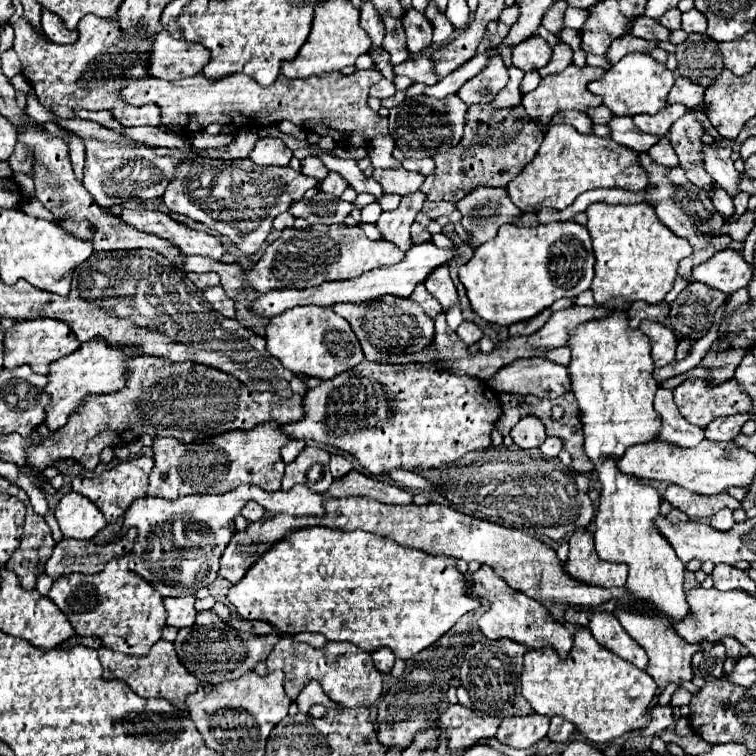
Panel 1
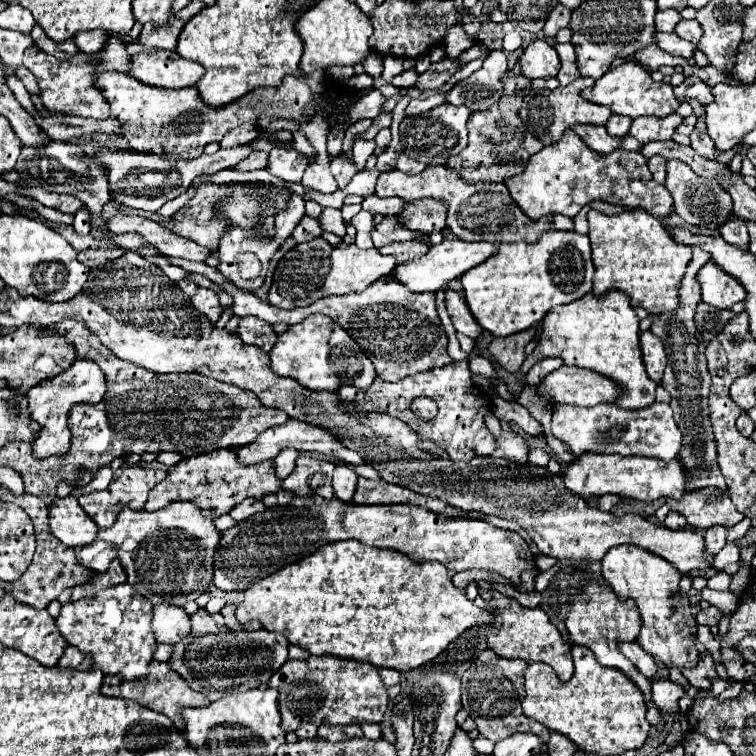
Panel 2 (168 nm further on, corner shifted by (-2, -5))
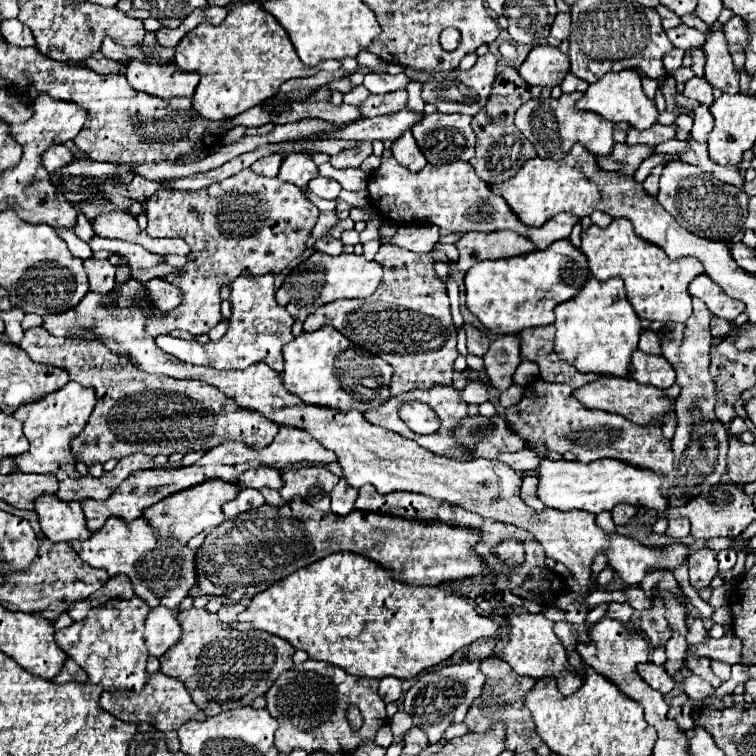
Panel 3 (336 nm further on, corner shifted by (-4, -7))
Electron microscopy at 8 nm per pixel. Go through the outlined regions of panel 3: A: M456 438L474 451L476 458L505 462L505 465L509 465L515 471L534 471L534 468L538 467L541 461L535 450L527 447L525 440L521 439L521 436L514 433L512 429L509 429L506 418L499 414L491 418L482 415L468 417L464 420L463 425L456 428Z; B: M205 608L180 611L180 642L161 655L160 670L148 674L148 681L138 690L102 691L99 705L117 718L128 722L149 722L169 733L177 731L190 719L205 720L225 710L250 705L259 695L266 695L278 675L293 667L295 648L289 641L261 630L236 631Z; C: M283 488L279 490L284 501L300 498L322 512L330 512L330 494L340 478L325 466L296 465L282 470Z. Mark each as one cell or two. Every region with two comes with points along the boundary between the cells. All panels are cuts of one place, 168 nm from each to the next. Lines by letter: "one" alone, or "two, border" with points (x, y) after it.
A: two, border (526, 446), (523, 450), (502, 454), (497, 459), (498, 461)
B: two, border (160, 670), (162, 673), (176, 678), (184, 686), (192, 701), (206, 715)
C: one

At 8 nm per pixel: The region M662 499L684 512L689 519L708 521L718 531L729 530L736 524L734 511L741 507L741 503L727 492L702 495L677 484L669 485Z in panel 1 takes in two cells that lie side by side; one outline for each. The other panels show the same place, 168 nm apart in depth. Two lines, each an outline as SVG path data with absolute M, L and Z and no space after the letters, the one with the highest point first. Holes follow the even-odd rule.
M677 484L669 485L662 499L684 512L689 519L697 521L709 521L723 507L730 508L731 511L741 507L741 503L727 492L702 495L690 492Z
M723 507L709 519L708 524L711 524L718 531L729 530L736 524L734 511L731 511L730 508Z

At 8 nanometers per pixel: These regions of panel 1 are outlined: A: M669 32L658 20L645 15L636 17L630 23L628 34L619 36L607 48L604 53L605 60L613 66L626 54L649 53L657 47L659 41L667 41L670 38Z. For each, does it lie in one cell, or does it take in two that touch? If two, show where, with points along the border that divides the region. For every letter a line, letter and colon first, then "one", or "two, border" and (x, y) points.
A: two, border (628, 34), (646, 38), (656, 43)

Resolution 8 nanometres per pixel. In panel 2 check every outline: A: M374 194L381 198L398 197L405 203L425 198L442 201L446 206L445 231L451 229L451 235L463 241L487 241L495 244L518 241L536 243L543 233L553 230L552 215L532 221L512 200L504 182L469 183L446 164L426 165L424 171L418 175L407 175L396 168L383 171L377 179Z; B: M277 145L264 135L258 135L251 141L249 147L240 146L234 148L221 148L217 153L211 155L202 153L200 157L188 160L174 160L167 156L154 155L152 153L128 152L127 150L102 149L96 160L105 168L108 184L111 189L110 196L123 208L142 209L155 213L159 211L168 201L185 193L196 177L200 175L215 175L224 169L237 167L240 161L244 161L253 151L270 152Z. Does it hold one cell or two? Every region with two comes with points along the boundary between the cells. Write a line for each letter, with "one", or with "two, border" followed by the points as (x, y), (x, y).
A: one
B: one

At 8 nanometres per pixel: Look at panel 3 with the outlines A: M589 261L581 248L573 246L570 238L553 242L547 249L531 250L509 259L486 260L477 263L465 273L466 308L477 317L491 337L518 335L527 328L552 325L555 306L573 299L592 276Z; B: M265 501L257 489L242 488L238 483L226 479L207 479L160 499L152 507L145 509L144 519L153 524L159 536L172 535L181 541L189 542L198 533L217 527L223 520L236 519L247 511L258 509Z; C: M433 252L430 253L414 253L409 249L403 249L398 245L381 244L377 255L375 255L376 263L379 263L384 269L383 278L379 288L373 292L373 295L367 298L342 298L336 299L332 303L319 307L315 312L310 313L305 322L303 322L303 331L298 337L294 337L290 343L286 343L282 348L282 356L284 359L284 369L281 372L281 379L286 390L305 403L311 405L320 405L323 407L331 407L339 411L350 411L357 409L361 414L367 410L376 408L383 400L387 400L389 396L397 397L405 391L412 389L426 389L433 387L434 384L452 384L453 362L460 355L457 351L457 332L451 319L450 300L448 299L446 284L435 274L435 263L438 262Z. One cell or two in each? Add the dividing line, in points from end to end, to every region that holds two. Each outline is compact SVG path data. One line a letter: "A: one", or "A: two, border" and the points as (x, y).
A: one
B: two, border (242, 488), (235, 497), (228, 500), (221, 507), (224, 519)
C: two, border (304, 332), (331, 325), (359, 347), (381, 358), (392, 369), (388, 384), (390, 395)

